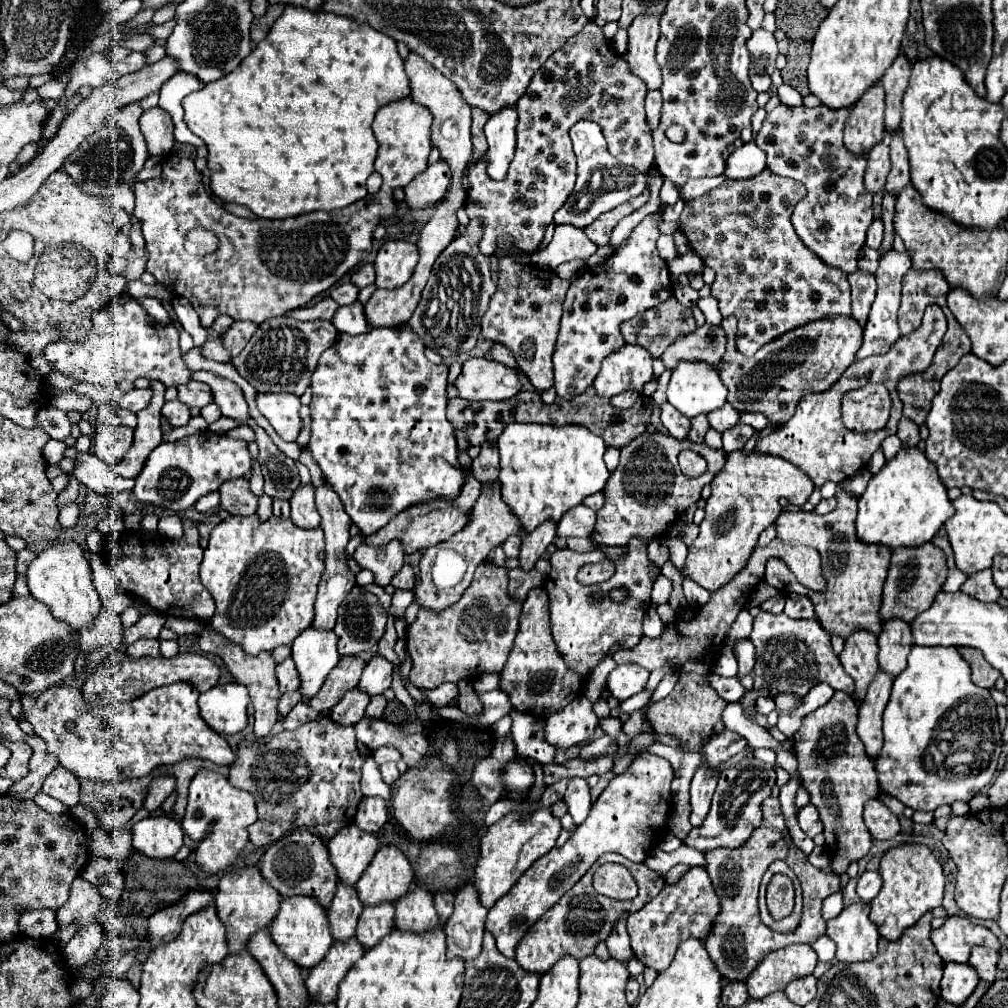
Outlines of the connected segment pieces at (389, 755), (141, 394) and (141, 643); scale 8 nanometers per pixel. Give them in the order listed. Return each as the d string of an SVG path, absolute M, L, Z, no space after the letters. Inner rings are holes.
M379 747L377 751L375 751L375 761L377 761L377 765L383 765L383 763L387 763L387 761L399 761L399 751L397 749L393 749L393 747Z
M151 387L127 391L125 397L121 397L121 399L117 401L117 405L123 407L123 409L129 409L129 411L133 411L133 413L137 413L137 411L145 409L145 407L149 405L149 401L151 401Z
M139 639L131 645L127 645L127 655L131 657L159 657L159 639Z

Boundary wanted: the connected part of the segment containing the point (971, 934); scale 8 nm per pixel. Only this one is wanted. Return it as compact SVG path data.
M959 915L945 917L945 923L939 929L933 929L931 941L943 961L957 961L957 963L967 963L969 953L975 945L983 945L995 951L1001 945L987 927L977 925L969 917Z

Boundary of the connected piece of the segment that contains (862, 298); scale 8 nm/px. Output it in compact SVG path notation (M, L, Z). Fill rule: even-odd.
M855 271L849 275L851 283L851 315L865 325L867 313L871 309L871 301L875 299L875 277L865 271Z

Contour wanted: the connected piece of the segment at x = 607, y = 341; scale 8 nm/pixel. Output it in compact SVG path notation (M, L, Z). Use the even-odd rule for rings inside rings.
M665 207L647 215L633 229L631 237L623 243L621 249L617 249L601 265L587 267L579 277L571 281L567 299L563 303L563 317L553 353L555 389L559 397L573 399L593 383L601 369L601 361L625 343L619 331L619 325L625 319L631 319L639 311L651 309L671 297L673 287L667 263L659 257L657 251L663 211Z

